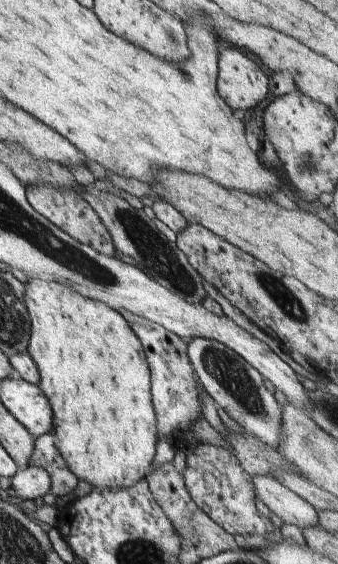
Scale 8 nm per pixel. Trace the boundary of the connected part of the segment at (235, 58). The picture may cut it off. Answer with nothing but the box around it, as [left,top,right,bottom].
[217,46,269,113]

